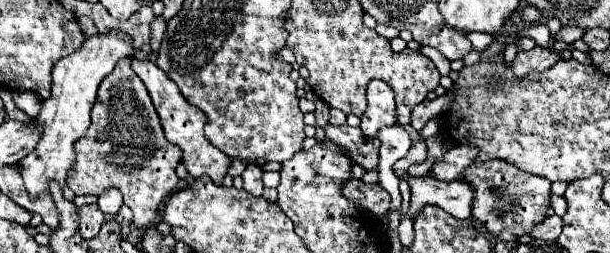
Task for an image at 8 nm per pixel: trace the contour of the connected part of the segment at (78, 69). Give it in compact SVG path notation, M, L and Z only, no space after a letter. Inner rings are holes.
M108 29L106 33L96 33L92 37L86 37L84 45L68 55L62 57L54 69L52 69L52 95L42 103L40 115L34 119L36 127L42 127L42 135L38 145L18 161L18 169L22 173L26 191L32 201L42 197L50 191L50 183L56 181L60 189L66 187L68 175L72 171L72 165L76 163L74 157L74 143L84 137L88 125L90 125L90 109L96 101L98 85L106 75L112 73L116 63L124 57L134 55L134 43L132 35L120 31L120 29Z

